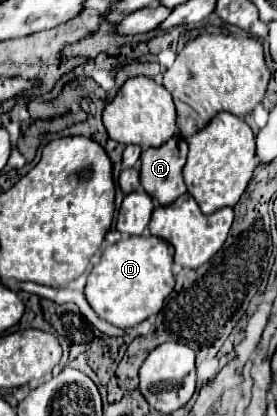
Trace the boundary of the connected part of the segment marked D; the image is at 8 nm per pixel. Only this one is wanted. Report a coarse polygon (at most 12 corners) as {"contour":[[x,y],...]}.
{"contour":[[126,236],[88,274],[88,304],[116,328],[160,312],[172,244]]}

